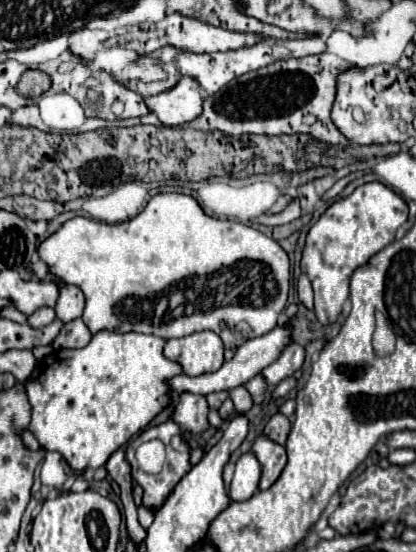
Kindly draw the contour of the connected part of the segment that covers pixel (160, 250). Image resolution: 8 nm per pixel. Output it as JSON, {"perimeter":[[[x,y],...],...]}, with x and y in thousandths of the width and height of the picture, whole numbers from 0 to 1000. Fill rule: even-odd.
{"perimeter":[[[377,350],[373,357],[358,361],[353,375],[325,389],[310,400],[296,404],[248,404],[248,400],[228,400],[228,397],[209,397],[209,393],[175,393],[166,400],[156,400],[127,426],[118,426],[108,437],[99,437],[94,444],[94,469],[113,480],[118,495],[132,498],[151,516],[180,516],[200,527],[204,534],[204,560],[200,560],[200,585],[214,592],[214,600],[228,607],[238,600],[286,600],[286,603],[363,603],[377,607],[387,614],[411,614],[411,611],[445,611],[459,607],[469,600],[512,600],[531,611],[541,632],[570,632],[579,629],[594,614],[608,611],[627,611],[637,603],[647,603],[666,585],[671,585],[671,571],[680,567],[685,553],[690,553],[690,531],[695,531],[695,466],[690,458],[675,451],[675,444],[632,426],[627,418],[584,408],[575,400],[546,400],[546,397],[517,397],[488,386],[488,379],[474,371],[474,364],[459,353],[435,353],[435,350]]]}

